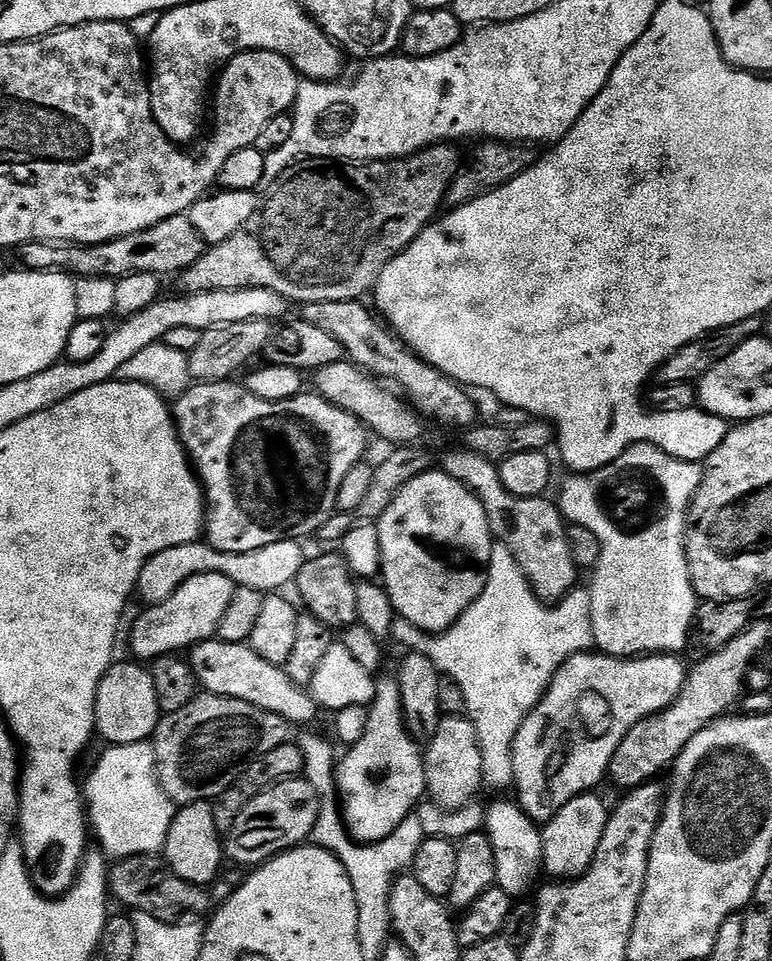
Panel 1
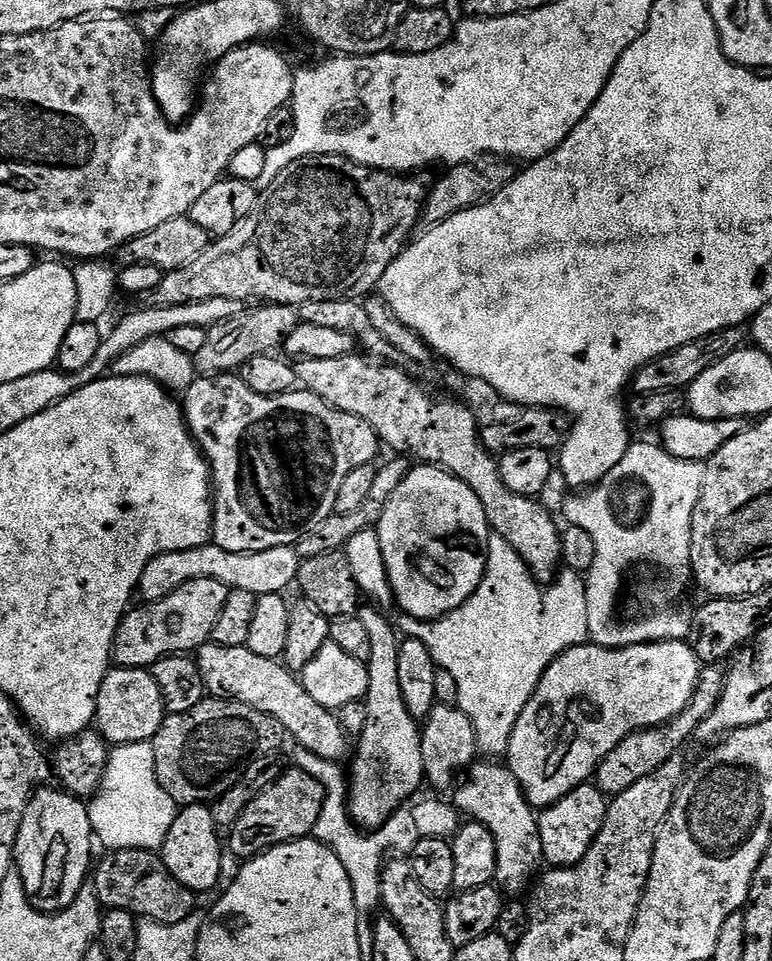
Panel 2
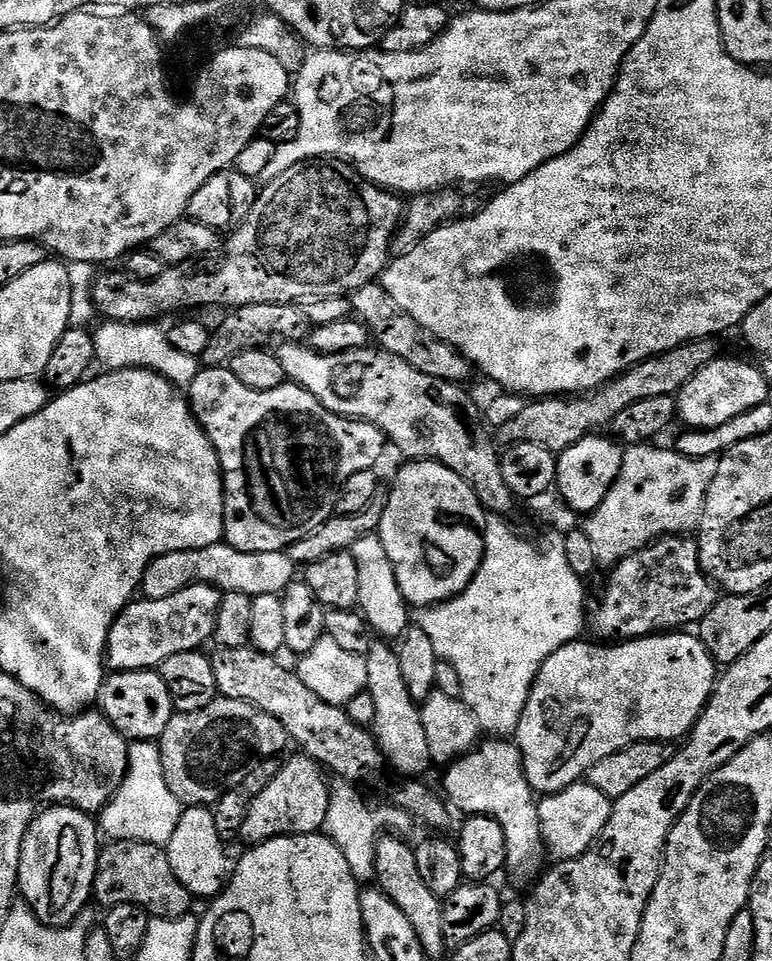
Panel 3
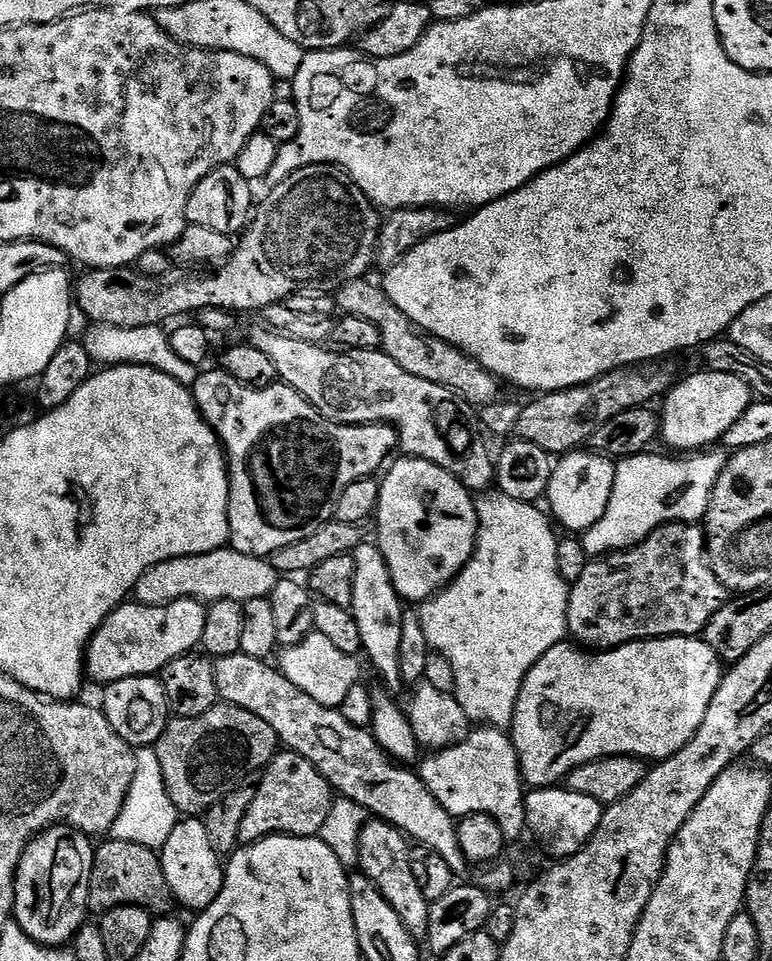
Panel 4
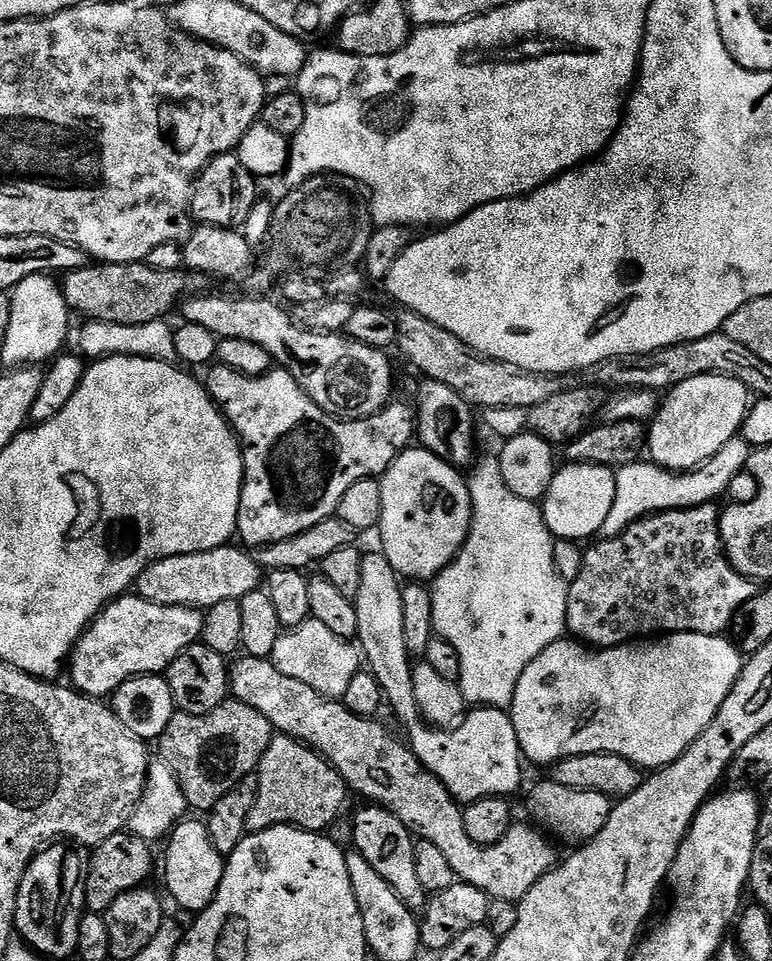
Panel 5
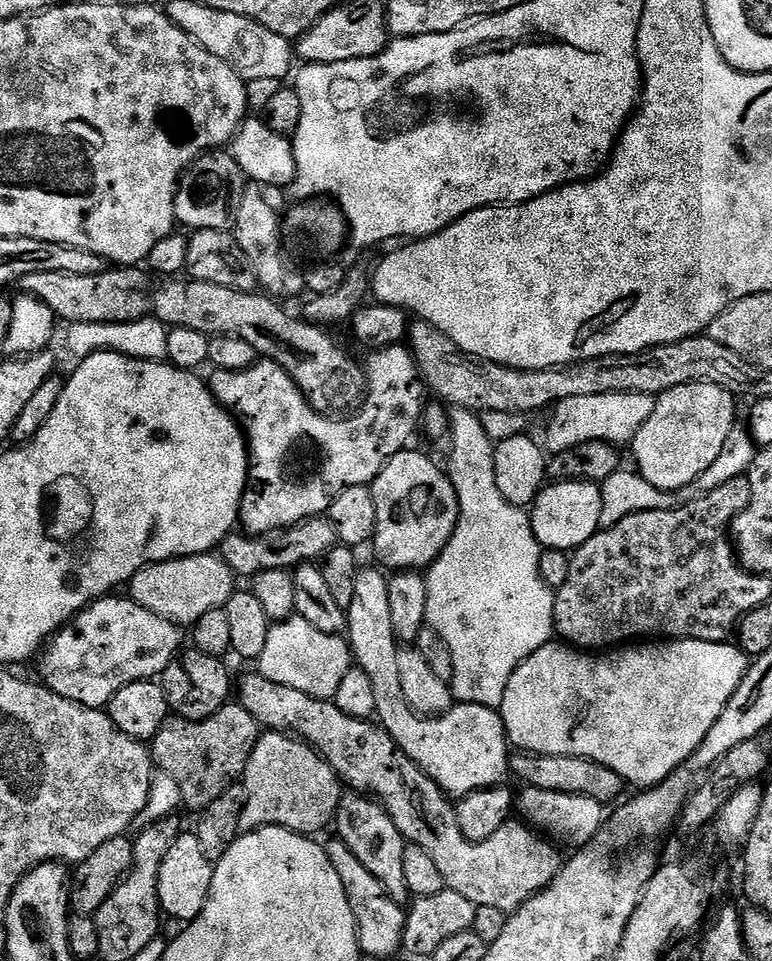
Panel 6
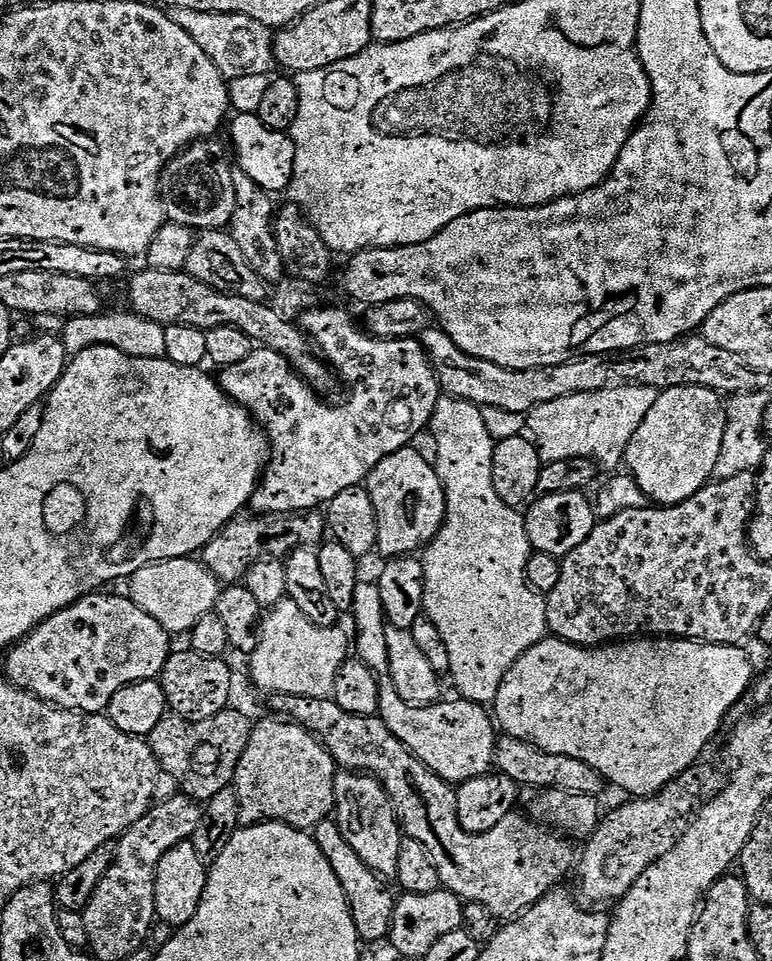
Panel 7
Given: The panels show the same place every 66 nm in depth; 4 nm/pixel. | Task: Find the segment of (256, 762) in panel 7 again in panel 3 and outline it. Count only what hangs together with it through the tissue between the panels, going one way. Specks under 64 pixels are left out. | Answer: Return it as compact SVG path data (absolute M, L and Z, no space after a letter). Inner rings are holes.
M303 754L295 755L281 763L270 786L254 798L240 821L238 836L245 840L245 845L264 844L274 836L310 836L323 829L328 809L329 781L324 781L325 773L315 760Z

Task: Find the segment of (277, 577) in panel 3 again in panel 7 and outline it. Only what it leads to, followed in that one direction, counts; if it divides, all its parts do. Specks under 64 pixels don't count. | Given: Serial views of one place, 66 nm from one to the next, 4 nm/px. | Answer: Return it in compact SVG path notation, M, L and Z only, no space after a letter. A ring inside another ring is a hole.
M186 556L142 566L142 570L130 577L126 587L131 600L146 610L146 614L150 614L150 618L154 618L154 622L158 622L158 626L165 628L169 634L191 633L198 618L214 611L222 591L220 581L203 562Z

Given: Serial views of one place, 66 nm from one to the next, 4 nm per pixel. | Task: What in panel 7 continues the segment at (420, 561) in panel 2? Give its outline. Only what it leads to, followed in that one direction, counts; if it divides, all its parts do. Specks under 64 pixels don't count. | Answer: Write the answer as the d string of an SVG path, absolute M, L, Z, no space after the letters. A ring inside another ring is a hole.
M409 446L390 454L390 458L382 458L366 481L374 510L380 516L378 552L384 558L411 556L427 549L448 514L446 494L433 461L414 449Z

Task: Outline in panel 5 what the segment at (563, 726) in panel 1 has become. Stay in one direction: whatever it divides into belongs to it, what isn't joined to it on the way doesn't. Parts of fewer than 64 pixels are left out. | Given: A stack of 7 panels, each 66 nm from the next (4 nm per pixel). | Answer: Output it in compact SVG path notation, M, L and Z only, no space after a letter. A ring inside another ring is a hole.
M673 632L663 638L652 638L647 642L629 642L619 644L617 648L606 648L603 650L593 650L583 643L577 642L572 638L561 638L554 641L526 670L522 670L522 676L518 678L518 684L514 690L512 702L510 705L510 715L514 732L517 735L518 746L520 747L521 757L529 764L548 764L555 766L559 760L574 758L575 756L585 756L586 754L610 754L618 756L622 760L637 769L655 770L665 768L670 762L678 759L682 753L689 748L693 742L700 737L702 730L710 726L710 722L718 714L722 702L730 694L736 679L740 677L740 672L745 666L746 660L743 655L734 647L731 639L723 635L707 636L706 634L694 634L693 632Z

